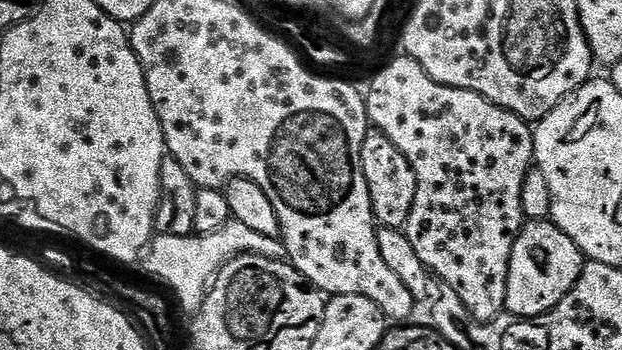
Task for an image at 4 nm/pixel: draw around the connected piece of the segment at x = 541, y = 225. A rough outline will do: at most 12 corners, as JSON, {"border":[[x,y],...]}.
{"border":[[550,220],[515,237],[506,313],[536,318],[575,287],[583,253]]}

